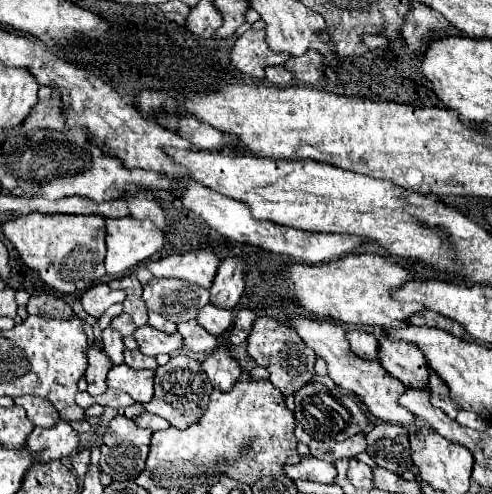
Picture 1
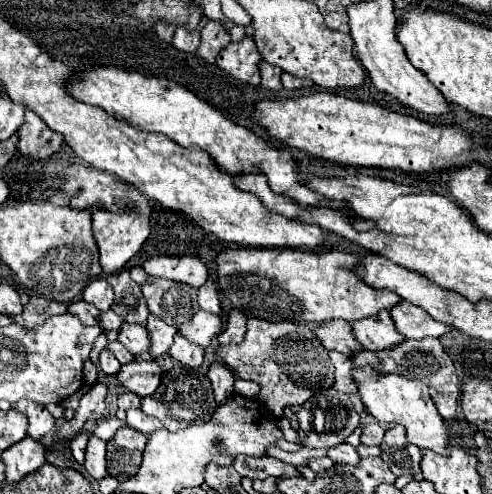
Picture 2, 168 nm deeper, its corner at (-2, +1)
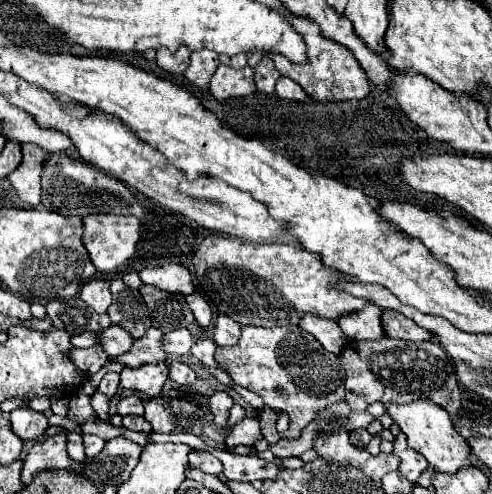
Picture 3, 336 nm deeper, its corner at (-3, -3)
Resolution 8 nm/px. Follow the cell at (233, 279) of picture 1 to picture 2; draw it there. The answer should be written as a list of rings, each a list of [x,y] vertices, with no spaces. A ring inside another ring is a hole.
[[[207,280],[201,288],[199,288],[199,306],[203,310],[221,314],[221,300],[219,300],[219,290],[217,290],[217,282],[215,280]]]

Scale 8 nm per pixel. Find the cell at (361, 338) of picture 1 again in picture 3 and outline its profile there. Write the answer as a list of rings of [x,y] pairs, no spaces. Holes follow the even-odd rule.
[[[304,314],[304,318],[300,318],[300,328],[310,332],[324,346],[324,350],[328,350],[332,354],[340,354],[342,346],[346,344],[344,332],[332,320],[312,316],[312,314]]]

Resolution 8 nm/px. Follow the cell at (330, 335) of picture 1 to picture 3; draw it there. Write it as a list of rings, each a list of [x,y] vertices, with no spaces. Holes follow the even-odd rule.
[[[414,400],[408,404],[386,404],[388,414],[392,416],[392,420],[400,426],[400,430],[408,436],[408,446],[414,448],[416,452],[420,452],[430,468],[434,468],[436,472],[448,472],[454,474],[458,472],[462,466],[466,466],[468,456],[470,456],[470,446],[468,442],[456,432],[448,412],[444,412],[440,406],[436,406],[430,400]]]

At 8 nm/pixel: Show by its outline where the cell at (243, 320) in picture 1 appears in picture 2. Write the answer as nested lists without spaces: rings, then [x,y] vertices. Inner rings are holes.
[[[233,310],[229,314],[225,330],[217,336],[217,342],[219,344],[231,344],[231,342],[239,344],[239,342],[243,342],[243,338],[245,338],[245,322],[247,322],[247,316],[241,310]]]

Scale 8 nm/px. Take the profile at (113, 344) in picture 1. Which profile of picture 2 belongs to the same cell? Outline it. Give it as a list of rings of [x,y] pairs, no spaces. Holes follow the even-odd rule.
[[[103,348],[101,350],[101,354],[99,354],[99,364],[101,364],[101,370],[103,372],[107,372],[107,374],[115,374],[117,370],[119,370],[119,360],[107,350],[107,348]]]

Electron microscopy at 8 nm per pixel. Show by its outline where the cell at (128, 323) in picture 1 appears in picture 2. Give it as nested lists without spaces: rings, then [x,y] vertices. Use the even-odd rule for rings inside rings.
[[[107,310],[105,314],[101,312],[101,314],[97,316],[97,324],[99,324],[101,328],[107,328],[107,330],[119,330],[119,326],[123,326],[123,318],[119,318],[113,310]]]

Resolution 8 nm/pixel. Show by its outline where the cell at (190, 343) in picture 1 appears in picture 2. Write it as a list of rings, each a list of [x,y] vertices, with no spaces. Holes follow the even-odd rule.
[[[177,334],[169,354],[173,356],[173,360],[177,360],[189,368],[199,368],[203,364],[203,358],[205,358],[205,348],[195,346],[193,342],[187,342],[187,338]]]

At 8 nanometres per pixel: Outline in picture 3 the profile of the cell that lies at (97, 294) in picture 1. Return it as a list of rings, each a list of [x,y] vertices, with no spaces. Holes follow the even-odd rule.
[[[90,280],[82,286],[80,298],[92,306],[98,314],[106,314],[106,308],[112,304],[110,282],[108,280]]]

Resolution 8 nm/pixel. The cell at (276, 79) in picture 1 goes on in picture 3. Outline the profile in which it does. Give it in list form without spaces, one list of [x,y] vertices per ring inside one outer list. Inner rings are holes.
[[[264,56],[262,62],[254,68],[254,84],[260,92],[266,92],[266,94],[272,94],[274,92],[274,84],[276,80],[280,78],[280,72],[274,68],[274,62]]]

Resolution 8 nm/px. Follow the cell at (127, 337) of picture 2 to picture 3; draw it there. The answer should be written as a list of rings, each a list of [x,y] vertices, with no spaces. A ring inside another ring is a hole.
[[[108,326],[108,330],[100,330],[98,338],[100,338],[102,350],[108,356],[124,354],[134,344],[134,340],[130,338],[130,334],[126,334],[126,330],[122,330],[120,326]]]

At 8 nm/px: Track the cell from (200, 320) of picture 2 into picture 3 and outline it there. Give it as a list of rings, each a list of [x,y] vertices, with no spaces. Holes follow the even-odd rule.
[[[178,328],[162,336],[162,346],[168,356],[186,356],[192,348],[192,334],[188,328]]]

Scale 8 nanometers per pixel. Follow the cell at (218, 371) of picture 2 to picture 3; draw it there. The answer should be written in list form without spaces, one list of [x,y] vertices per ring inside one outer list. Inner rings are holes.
[[[214,392],[210,398],[208,398],[208,404],[210,404],[210,410],[212,410],[212,424],[220,430],[226,430],[228,434],[228,412],[232,408],[232,398],[228,396],[228,392]]]

